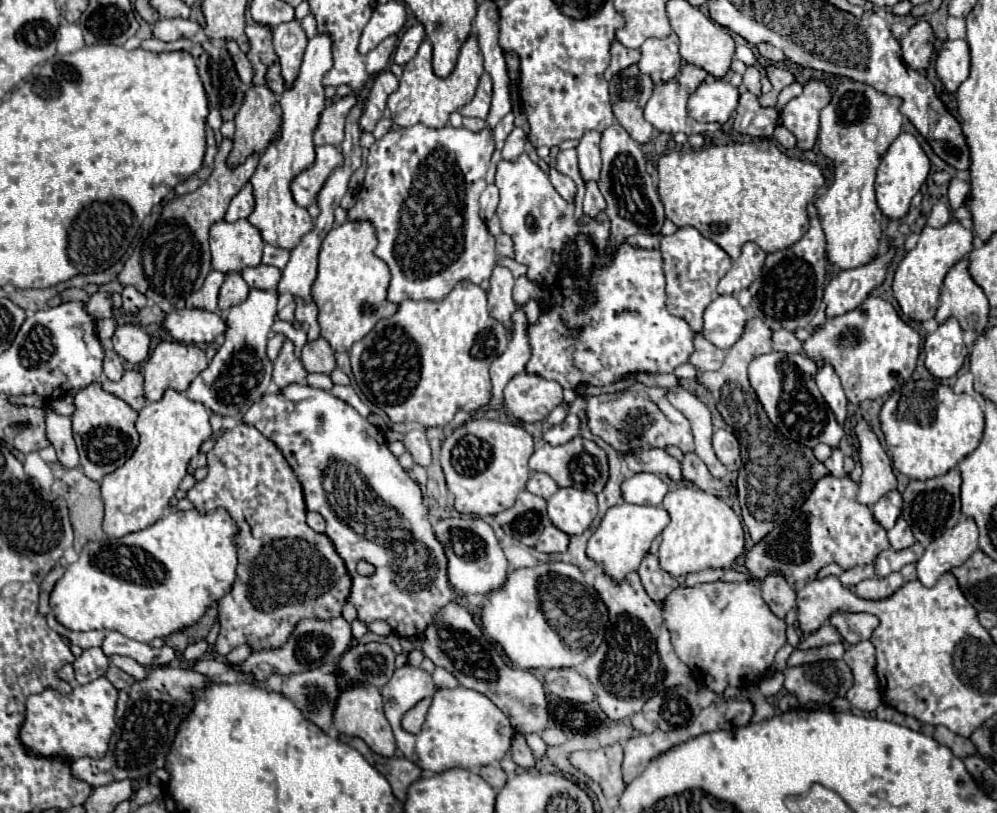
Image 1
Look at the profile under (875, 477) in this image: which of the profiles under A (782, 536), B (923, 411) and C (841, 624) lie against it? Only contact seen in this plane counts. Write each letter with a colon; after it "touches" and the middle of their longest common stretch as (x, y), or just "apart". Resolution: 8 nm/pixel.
A: touches (858, 500)
B: touches (891, 460)
C: apart

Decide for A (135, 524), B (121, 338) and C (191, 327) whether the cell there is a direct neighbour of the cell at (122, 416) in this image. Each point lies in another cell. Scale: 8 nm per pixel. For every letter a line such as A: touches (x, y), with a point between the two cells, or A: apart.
A: touches (133, 451)
B: apart
C: apart

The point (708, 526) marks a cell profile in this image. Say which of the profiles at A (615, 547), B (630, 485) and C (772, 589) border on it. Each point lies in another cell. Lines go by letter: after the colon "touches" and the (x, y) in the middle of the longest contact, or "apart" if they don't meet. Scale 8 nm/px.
A: touches (669, 518)
B: touches (664, 496)
C: apart

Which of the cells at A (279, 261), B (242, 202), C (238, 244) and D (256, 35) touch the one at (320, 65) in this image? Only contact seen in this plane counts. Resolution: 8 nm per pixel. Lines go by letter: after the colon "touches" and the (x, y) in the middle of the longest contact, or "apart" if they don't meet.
A: touches (278, 246)
B: touches (253, 198)
C: touches (257, 228)
D: apart

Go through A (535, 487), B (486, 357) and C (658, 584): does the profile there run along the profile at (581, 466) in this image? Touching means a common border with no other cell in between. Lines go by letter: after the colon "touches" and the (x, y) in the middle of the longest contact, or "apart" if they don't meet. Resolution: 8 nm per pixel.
A: touches (548, 475)
B: apart
C: apart

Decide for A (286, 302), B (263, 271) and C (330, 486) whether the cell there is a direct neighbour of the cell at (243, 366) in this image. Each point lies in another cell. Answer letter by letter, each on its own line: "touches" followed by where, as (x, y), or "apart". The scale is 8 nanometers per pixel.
A: touches (277, 306)
B: touches (263, 288)
C: touches (255, 401)

